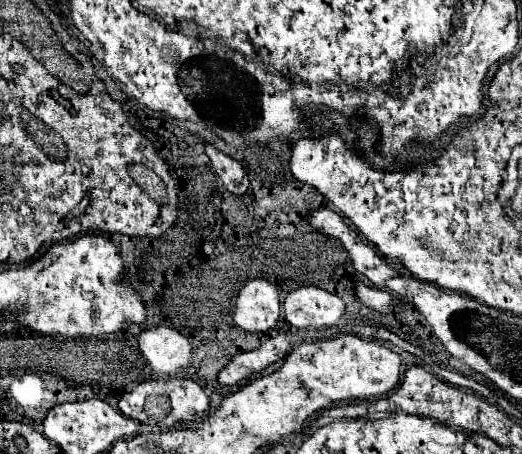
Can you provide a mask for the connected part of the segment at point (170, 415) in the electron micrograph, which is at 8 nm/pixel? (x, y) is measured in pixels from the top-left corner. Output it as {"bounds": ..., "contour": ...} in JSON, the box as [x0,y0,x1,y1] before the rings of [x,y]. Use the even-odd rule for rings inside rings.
{"bounds":[119,378,209,428],"contour":[[[151,378],[151,380],[145,380],[143,384],[139,384],[137,388],[133,388],[131,392],[125,392],[119,400],[119,410],[125,416],[129,416],[131,420],[137,420],[141,424],[171,428],[177,422],[193,422],[199,414],[207,412],[209,410],[209,396],[193,380]]]}

